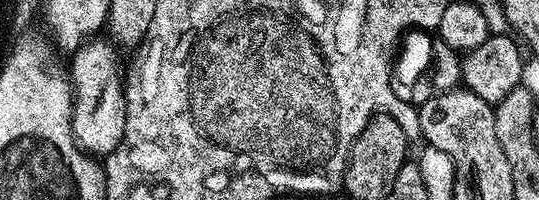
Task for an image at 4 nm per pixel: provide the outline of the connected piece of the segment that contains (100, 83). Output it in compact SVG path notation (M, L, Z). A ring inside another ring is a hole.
M95 43L80 47L74 53L76 56L71 64L71 133L75 135L75 142L84 153L95 158L106 158L114 153L123 140L129 96L123 93L123 76L119 73L119 60L114 52L116 49L110 43Z

